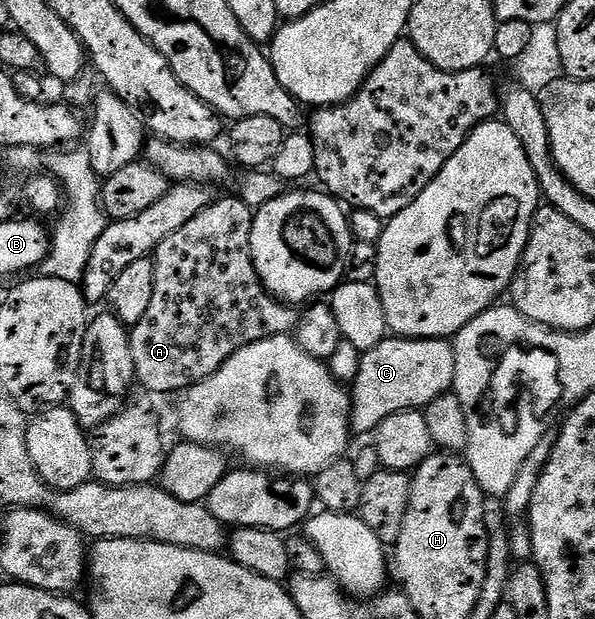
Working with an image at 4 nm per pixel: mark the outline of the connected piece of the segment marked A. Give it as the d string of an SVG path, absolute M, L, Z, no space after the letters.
M232 194L224 200L212 199L210 206L201 210L197 218L189 218L181 230L169 234L155 247L155 277L153 299L145 318L130 329L133 350L133 370L138 387L146 392L182 394L205 378L217 374L221 366L237 350L253 346L274 336L291 336L296 331L301 315L298 307L276 300L255 269L251 253L251 231L255 212L238 195Z

